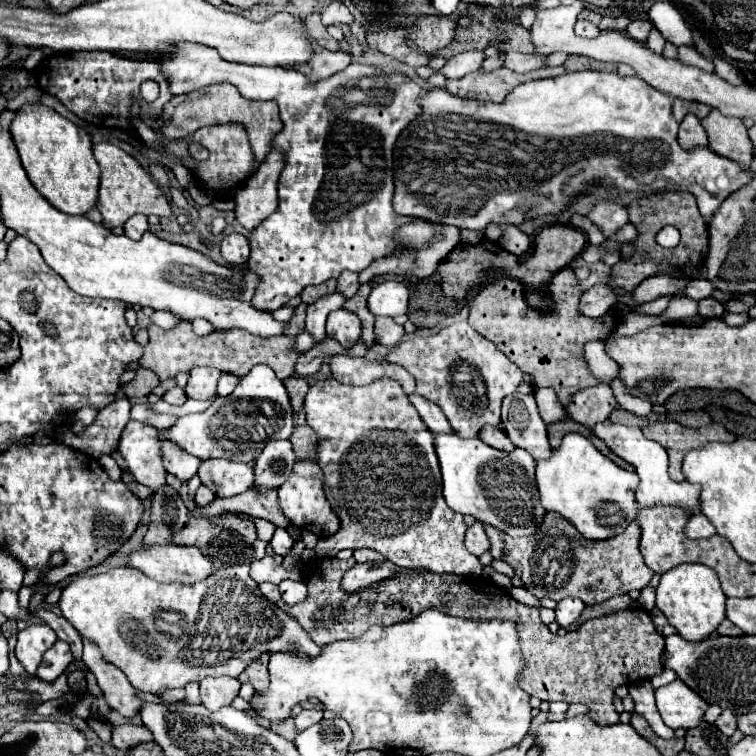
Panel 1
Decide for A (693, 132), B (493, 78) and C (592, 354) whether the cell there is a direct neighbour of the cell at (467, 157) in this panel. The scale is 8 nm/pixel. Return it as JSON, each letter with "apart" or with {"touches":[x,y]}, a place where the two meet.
{"A":{"touches":[682,145]},"B":{"touches":[506,95]},"C":"apart"}

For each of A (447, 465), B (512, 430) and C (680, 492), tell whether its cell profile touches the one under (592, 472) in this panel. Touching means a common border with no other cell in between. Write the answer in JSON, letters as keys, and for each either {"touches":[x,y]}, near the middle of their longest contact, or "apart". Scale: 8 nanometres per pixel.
{"A":{"touches":[537,488]},"B":{"touches":[546,457]},"C":{"touches":[635,489]}}

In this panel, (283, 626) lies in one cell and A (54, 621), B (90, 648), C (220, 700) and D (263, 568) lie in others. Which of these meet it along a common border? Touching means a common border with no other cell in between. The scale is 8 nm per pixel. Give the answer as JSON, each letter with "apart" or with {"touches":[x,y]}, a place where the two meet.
{"A":{"touches":[71,624]},"B":{"touches":[110,661]},"C":{"touches":[218,676]},"D":{"touches":[251,576]}}

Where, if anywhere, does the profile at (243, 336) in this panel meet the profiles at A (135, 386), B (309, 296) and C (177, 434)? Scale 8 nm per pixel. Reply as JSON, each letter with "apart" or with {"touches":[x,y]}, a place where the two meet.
{"A":{"touches":[151,371]},"B":"apart","C":{"touches":[269,367]}}

